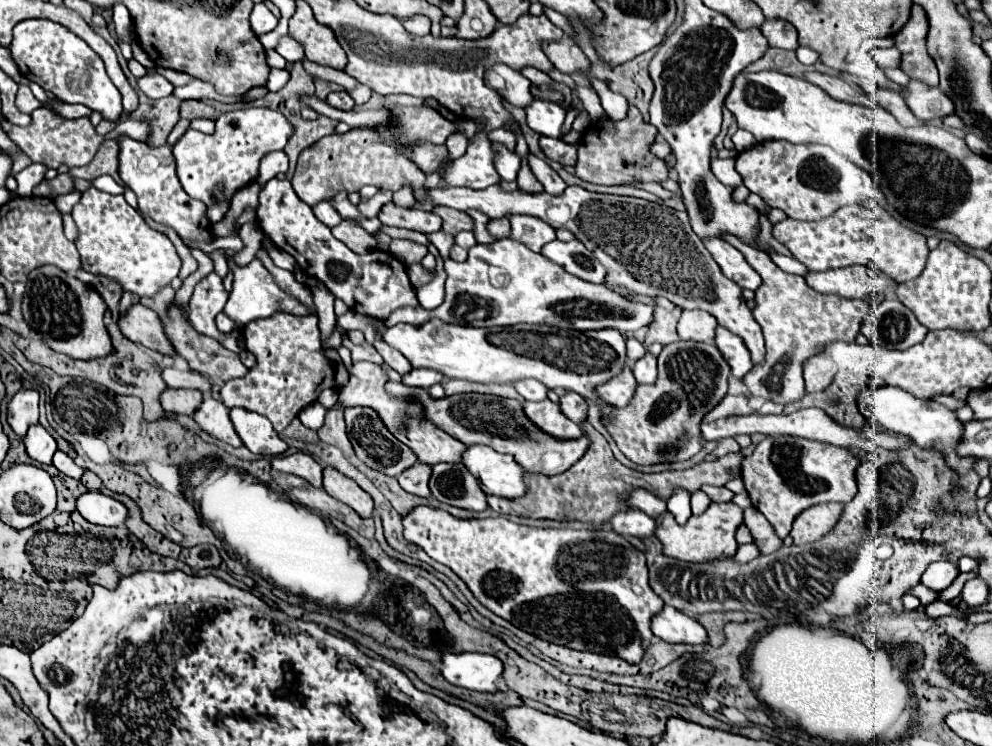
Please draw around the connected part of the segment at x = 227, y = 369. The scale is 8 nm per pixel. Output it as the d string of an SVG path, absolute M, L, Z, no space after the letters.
M173 303L167 307L167 315L161 317L161 321L163 321L163 329L165 329L165 333L167 333L173 349L175 349L175 353L177 353L177 357L183 357L183 359L187 361L187 365L189 365L191 371L197 371L197 373L201 373L201 375L205 375L205 377L211 377L213 381L227 381L227 379L245 377L245 373L249 371L249 369L241 363L241 359L239 359L237 353L227 351L223 345L215 343L211 337L205 337L205 335L197 333L197 331L191 327L191 323L187 321L187 317L181 313L181 309L175 307Z

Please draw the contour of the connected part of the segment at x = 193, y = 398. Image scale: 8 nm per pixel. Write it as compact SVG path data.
M167 387L161 397L161 407L167 413L185 413L185 415L193 415L193 411L201 405L203 401L203 393L197 389L171 389Z

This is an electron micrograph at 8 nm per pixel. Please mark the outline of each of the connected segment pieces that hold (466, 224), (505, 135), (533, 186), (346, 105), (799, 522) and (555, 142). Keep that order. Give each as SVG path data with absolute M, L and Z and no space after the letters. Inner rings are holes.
M435 207L433 209L437 215L441 215L443 219L443 229L445 233L457 235L459 231L471 231L473 229L473 221L467 213L457 211L457 209L449 209L449 207Z
M503 128L496 129L488 134L492 142L498 142L505 145L510 151L515 152L515 135Z
M521 158L521 169L519 169L519 175L517 175L517 185L519 185L519 191L525 191L525 193L541 193L543 189L537 189L539 183L537 179L533 177L527 159Z
M343 91L343 93L329 93L329 97L327 97L327 103L331 105L331 107L337 107L337 109L343 109L343 111L349 111L349 109L353 109L353 99L347 95L347 91Z
M821 503L805 509L793 521L791 537L795 539L797 545L805 545L821 539L829 529L833 529L837 519L841 517L841 511L843 511L843 503Z
M541 137L541 147L545 157L561 163L561 165L575 165L577 161L577 147L567 145L561 139L549 139L549 137Z

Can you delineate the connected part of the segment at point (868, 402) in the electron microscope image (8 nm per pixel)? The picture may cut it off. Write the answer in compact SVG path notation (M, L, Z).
M881 385L881 387L875 387L875 389L865 389L857 397L857 407L859 407L859 413L865 415L877 427L887 429L891 433L907 435L907 437L913 439L913 443L917 447L941 451L945 455L947 463L955 471L959 471L959 473L965 475L973 467L973 459L969 459L969 457L961 459L961 457L955 455L955 447L957 447L957 441L961 439L963 423L947 407L943 407L943 405L939 405L935 401L917 399L911 393L907 393L905 389L897 389L893 385Z

